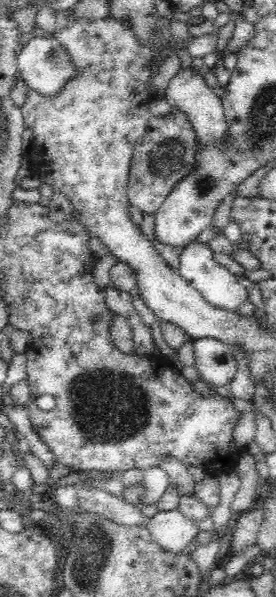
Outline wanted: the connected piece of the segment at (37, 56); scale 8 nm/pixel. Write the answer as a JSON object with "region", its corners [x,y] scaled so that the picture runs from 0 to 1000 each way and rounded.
{"region":[[[112,65],[58,94],[69,127],[149,161],[207,161],[228,137],[272,131],[286,119],[246,104],[243,87],[207,67]]]}

